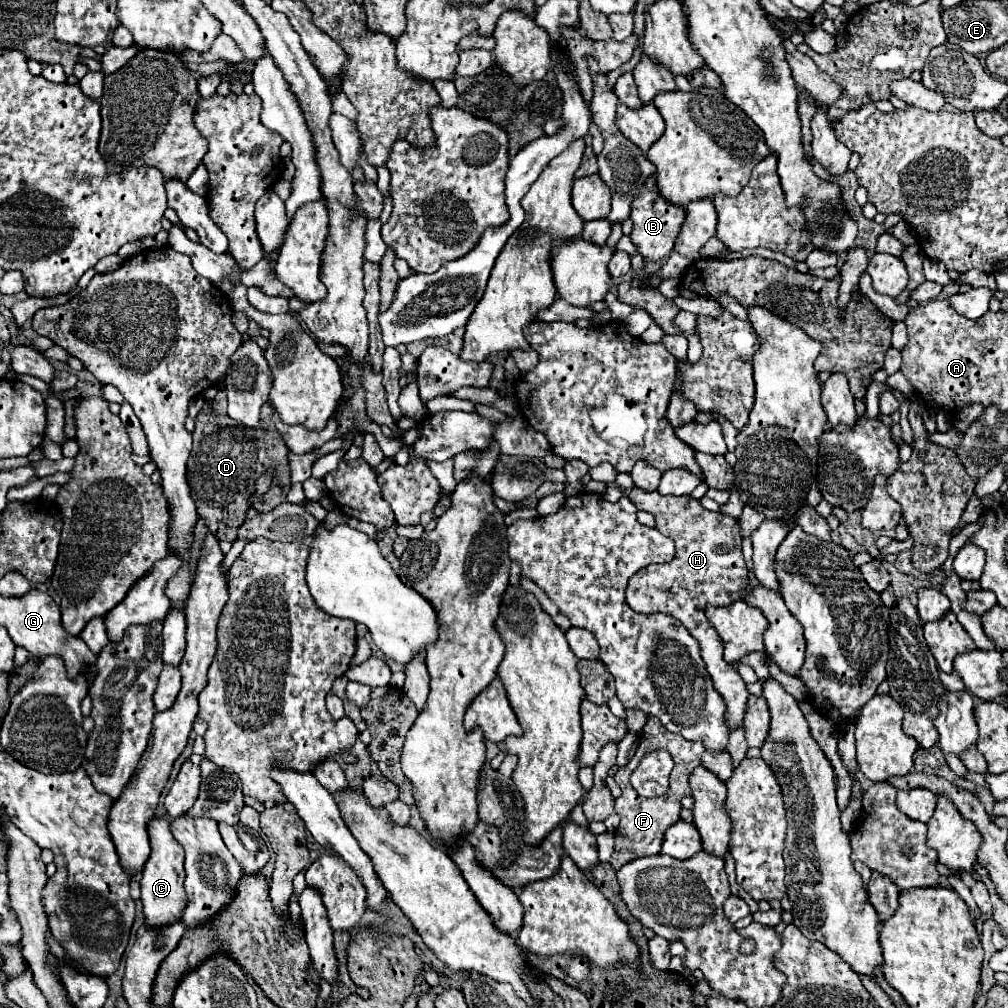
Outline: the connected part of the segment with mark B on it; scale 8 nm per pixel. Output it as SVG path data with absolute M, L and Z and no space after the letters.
M647 177L639 195L635 197L635 201L631 203L631 219L633 219L633 231L631 231L631 241L637 247L637 251L647 259L647 261L657 261L663 259L665 255L671 253L673 243L679 235L679 227L683 223L683 215L685 209L681 207L671 207L669 203L663 203L663 199L659 199L657 195L659 191L655 191L655 179Z

